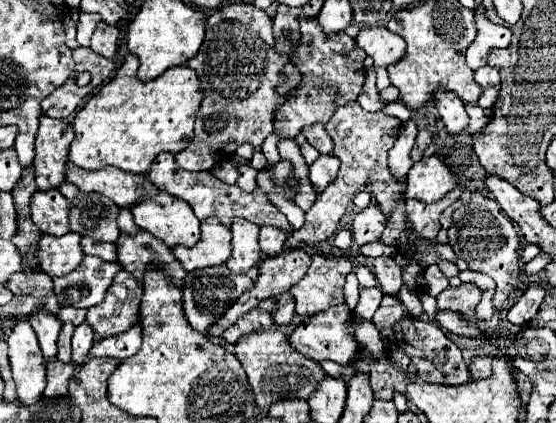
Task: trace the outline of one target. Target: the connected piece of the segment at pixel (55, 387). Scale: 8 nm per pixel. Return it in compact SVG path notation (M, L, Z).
M57 357L47 361L47 387L45 387L45 397L63 397L67 395L67 385L69 379L75 373L73 363L63 363Z

